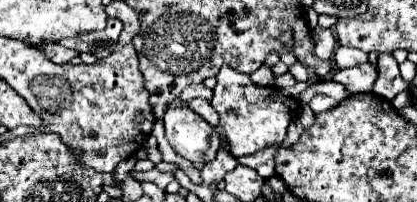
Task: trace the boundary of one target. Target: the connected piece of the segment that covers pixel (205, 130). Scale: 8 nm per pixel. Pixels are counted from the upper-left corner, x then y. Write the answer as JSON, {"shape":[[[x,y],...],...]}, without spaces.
{"shape":[[[188,107],[166,109],[164,115],[166,139],[172,149],[188,161],[212,161],[220,147],[220,137],[200,115]]]}

